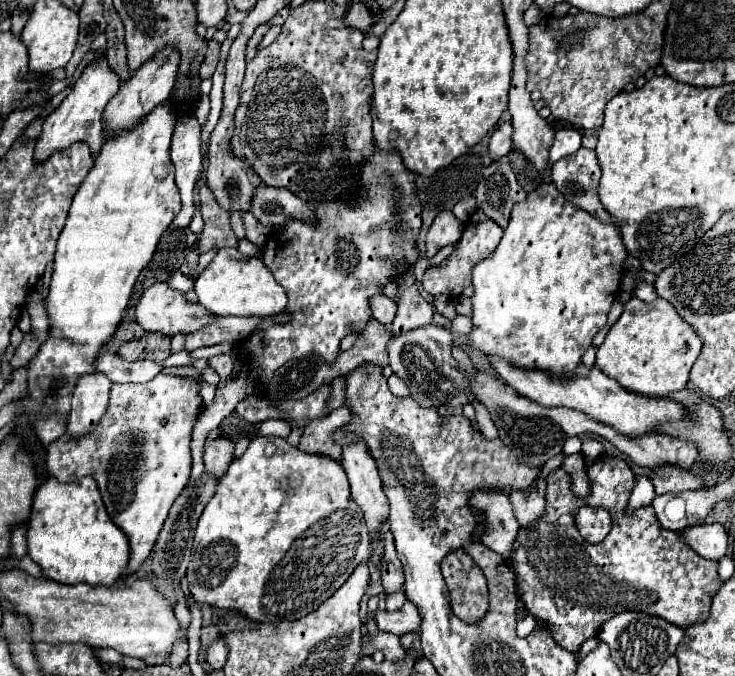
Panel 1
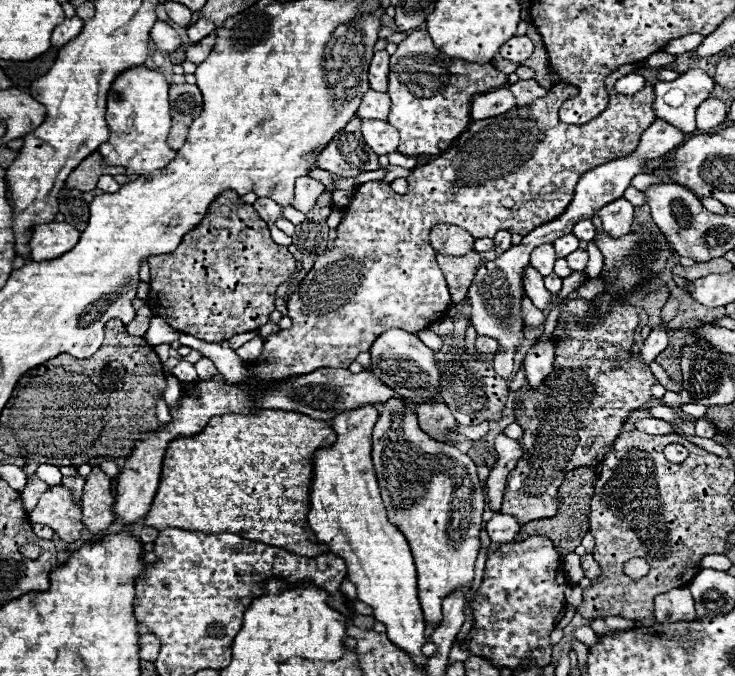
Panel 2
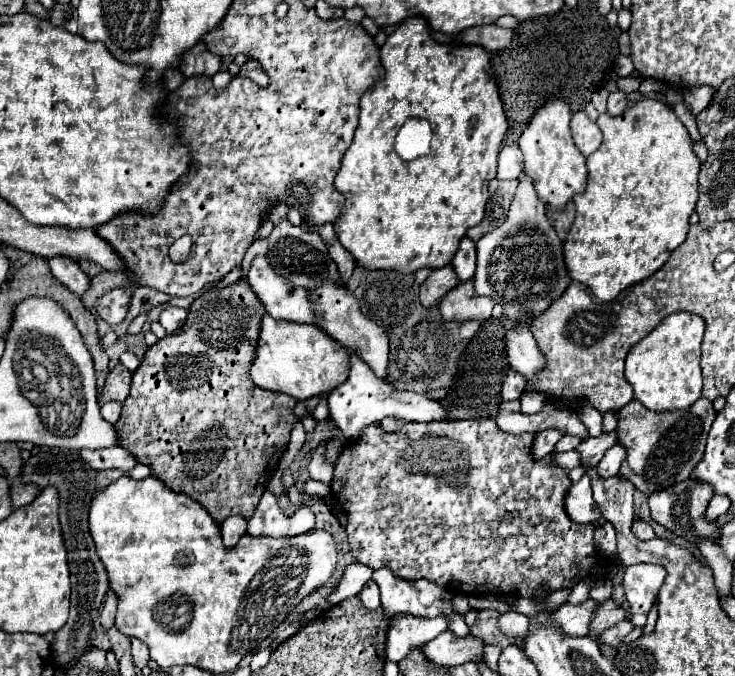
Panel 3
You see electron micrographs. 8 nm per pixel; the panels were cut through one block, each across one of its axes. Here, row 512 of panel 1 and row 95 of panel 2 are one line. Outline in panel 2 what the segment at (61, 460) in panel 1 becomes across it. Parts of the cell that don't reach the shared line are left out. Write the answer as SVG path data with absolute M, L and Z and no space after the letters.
M144 66L130 68L114 80L112 90L108 92L108 110L106 110L110 138L98 148L108 166L124 166L132 172L148 174L172 162L176 152L170 150L166 144L172 124L168 88L170 84L160 72L148 70Z

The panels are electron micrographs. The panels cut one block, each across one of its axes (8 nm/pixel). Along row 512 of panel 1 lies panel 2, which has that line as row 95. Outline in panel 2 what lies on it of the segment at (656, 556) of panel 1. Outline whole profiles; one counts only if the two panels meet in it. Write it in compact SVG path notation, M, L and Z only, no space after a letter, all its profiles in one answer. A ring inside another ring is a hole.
M620 66L620 70L608 74L606 90L610 94L610 104L606 112L584 126L568 126L560 122L558 108L578 94L576 86L560 82L552 86L546 96L528 106L516 106L500 116L472 122L440 158L412 170L406 194L396 194L384 182L362 184L350 206L344 210L342 224L336 228L336 246L316 258L312 270L286 302L292 326L288 330L278 330L264 340L262 354L250 364L252 374L256 374L256 378L266 386L272 386L294 376L310 374L318 368L348 368L360 352L370 350L370 344L384 330L400 326L414 334L428 328L434 320L440 320L450 306L450 294L438 268L436 252L428 242L430 228L438 222L450 222L468 230L474 238L494 238L498 230L526 236L536 226L564 214L582 174L604 162L632 154L640 144L640 134L656 120L654 86L650 82L646 82L646 86L634 96L624 96L614 90L616 80L630 72L634 72L634 66ZM504 198L514 200L510 210L500 204Z

